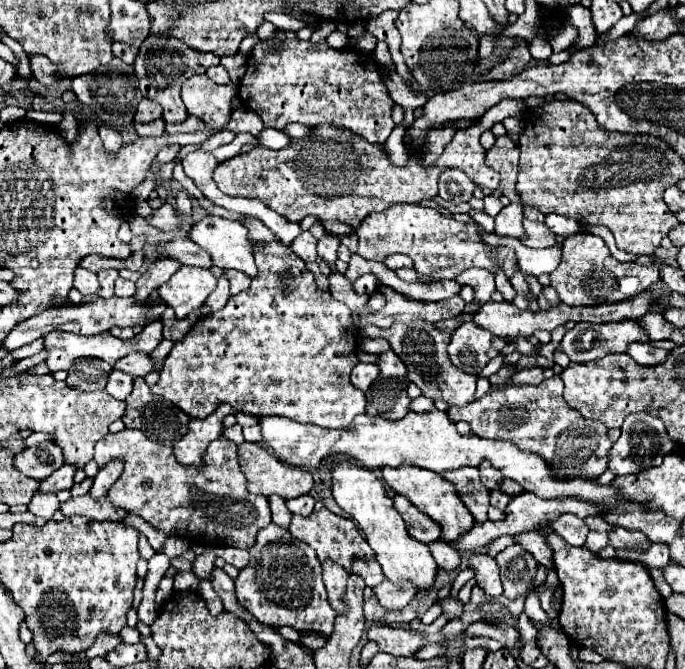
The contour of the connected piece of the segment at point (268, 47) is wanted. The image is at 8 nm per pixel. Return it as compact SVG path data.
M280 31L276 39L260 41L254 47L248 59L246 75L240 81L238 97L248 109L256 111L262 117L266 127L272 129L284 129L288 123L302 123L306 127L334 125L364 137L372 145L382 145L394 129L394 121L390 117L394 101L390 99L376 65L368 57L362 57L356 51L346 49L336 51L328 47L324 41L318 45L310 45L310 41L298 41L294 33L286 31Z

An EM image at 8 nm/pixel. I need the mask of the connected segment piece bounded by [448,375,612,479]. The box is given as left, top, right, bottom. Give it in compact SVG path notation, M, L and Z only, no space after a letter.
M554 375L552 379L544 379L540 385L534 387L498 387L498 389L490 389L488 393L484 393L480 399L476 399L466 407L450 407L448 417L452 423L456 421L470 423L472 431L478 437L510 441L520 451L530 451L540 455L542 459L546 459L546 465L550 467L550 471L554 471L554 475L558 475L558 479L576 479L582 475L598 477L606 471L606 457L612 447L612 441L606 435L608 429L602 423L584 419L582 415L578 415L578 411L570 409L562 397L562 391L564 391L564 383L562 379L558 379L558 375Z

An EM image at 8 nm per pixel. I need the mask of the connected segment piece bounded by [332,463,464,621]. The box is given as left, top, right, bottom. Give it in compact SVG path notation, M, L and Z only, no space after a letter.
M336 463L336 465L332 465L332 495L334 495L336 503L364 531L364 537L366 537L368 545L374 549L376 561L380 563L386 579L390 579L392 583L398 583L398 585L404 583L404 581L414 583L416 585L414 599L420 605L426 603L426 601L430 601L432 605L440 605L442 607L442 615L448 621L458 619L462 615L464 603L458 597L448 595L444 599L438 599L436 593L432 591L432 589L436 589L438 565L434 563L434 557L430 555L428 547L408 533L406 521L402 519L402 515L398 511L394 511L394 503L392 503L390 491L386 489L384 481L374 471L370 471L366 467L360 467L356 463Z

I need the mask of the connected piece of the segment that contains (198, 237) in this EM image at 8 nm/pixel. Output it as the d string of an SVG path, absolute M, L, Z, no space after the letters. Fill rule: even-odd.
M208 215L190 227L190 239L210 253L220 269L238 269L248 277L256 275L248 231L240 221Z

